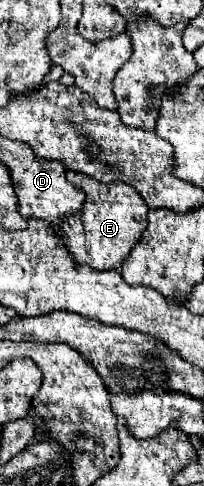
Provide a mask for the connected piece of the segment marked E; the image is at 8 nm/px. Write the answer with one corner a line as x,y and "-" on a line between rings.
68,170
66,174
70,184
86,192
86,202
84,202
84,212
68,220
68,228
64,228
64,236
68,236
68,240
64,242
64,246
70,250
70,254
76,260
80,260
80,264
88,264
96,270
104,270
106,266
116,266
120,270
120,264
126,260
136,240
140,240
148,224
146,222
148,206
144,198
132,186
120,180
102,184
82,172

